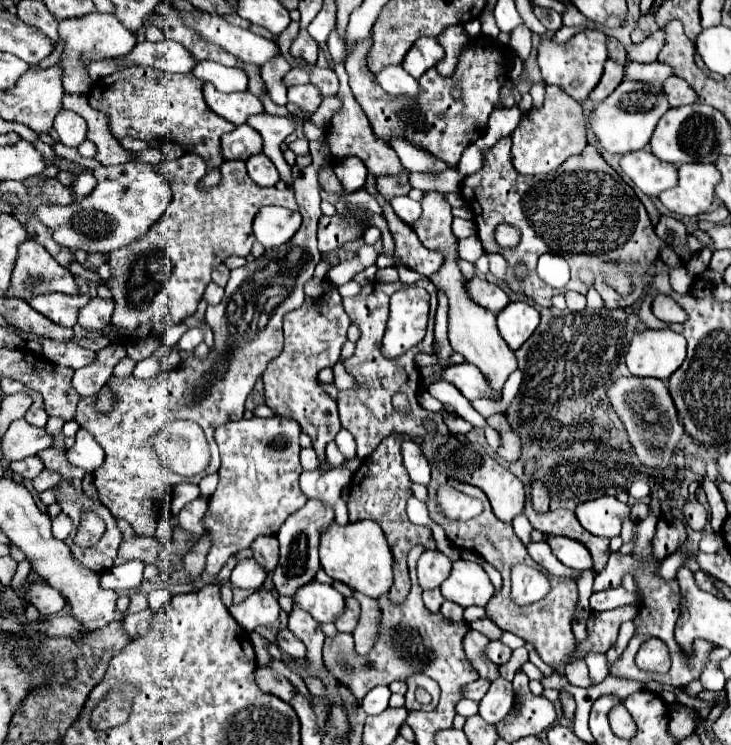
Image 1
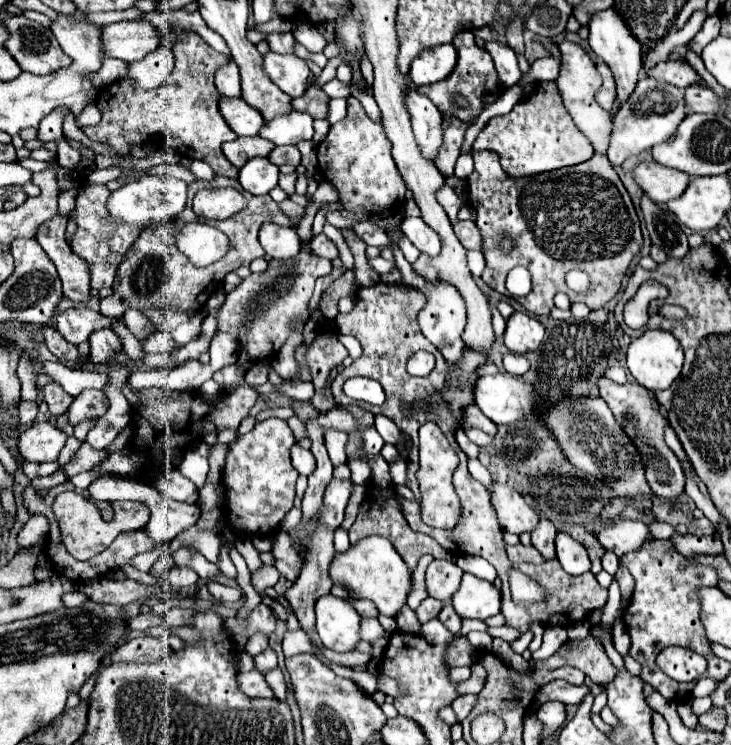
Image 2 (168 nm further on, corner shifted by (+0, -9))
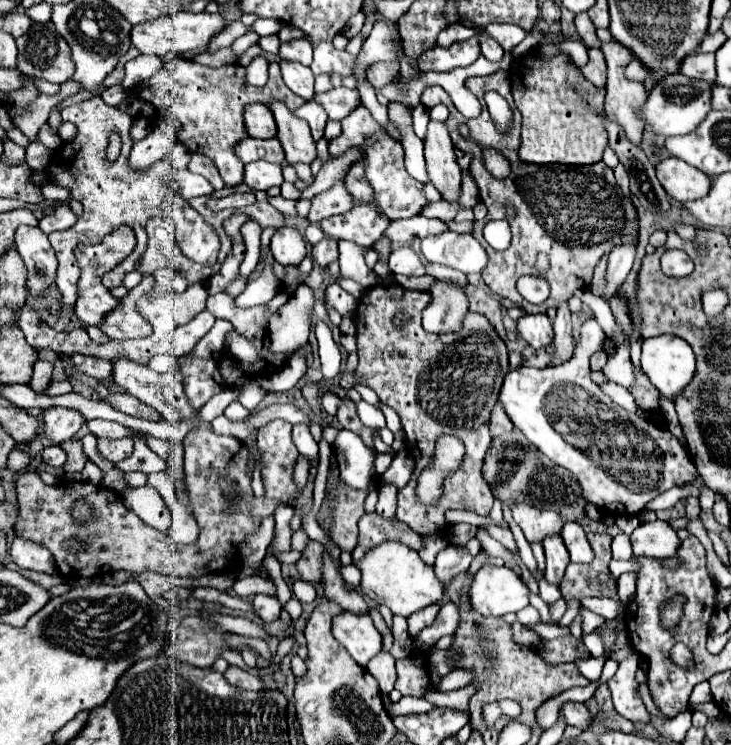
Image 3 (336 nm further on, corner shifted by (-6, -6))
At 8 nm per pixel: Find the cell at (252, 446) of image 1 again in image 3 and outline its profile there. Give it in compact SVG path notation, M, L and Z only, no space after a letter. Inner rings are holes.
M275 419L269 421L267 425L263 425L259 429L259 437L257 437L257 447L261 453L261 479L263 479L263 487L265 487L265 497L267 499L279 499L281 503L289 503L295 495L297 495L297 483L293 479L293 469L297 463L297 449L291 441L291 423L283 421L283 419Z

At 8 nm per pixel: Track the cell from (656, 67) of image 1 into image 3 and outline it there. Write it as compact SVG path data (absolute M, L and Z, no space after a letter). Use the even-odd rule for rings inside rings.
M695 53L685 57L685 61L681 61L679 73L699 81L715 83L715 53Z

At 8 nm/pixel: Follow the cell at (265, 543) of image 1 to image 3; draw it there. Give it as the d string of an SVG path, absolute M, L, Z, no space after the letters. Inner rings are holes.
M307 541L301 559L295 563L303 581L309 581L311 585L317 585L321 581L321 557L323 545L317 541Z

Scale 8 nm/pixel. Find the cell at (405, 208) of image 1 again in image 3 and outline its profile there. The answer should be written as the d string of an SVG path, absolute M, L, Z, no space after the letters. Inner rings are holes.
M445 231L439 235L429 235L421 241L421 251L427 261L441 263L461 273L481 273L485 263L489 263L487 251L469 233Z

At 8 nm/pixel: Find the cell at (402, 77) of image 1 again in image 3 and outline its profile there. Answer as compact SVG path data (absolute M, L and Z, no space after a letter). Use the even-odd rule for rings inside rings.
M429 121L425 135L425 161L433 185L441 197L455 201L461 189L461 169L457 165L455 147L443 121Z

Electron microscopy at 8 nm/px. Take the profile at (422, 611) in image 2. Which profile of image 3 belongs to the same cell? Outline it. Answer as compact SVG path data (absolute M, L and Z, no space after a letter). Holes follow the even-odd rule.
M429 605L429 607L413 613L413 615L407 619L407 623L409 623L409 635L411 635L411 637L417 637L417 633L419 633L423 627L429 627L429 625L435 621L439 609L441 609L441 605Z

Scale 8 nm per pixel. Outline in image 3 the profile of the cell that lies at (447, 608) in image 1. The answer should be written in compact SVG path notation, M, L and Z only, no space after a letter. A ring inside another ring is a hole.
M453 601L445 603L431 627L425 627L419 635L417 641L425 641L425 645L437 643L443 635L453 635L459 627L459 609Z

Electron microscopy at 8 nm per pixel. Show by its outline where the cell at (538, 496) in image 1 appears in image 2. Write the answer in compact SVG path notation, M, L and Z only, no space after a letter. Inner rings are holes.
M541 518L539 524L537 524L537 530L531 532L533 546L541 552L541 556L545 560L553 560L555 558L555 536L557 536L555 526L545 518Z

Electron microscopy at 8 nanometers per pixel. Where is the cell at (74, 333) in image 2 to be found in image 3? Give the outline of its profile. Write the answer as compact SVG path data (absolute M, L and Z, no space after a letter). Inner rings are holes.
M145 275L141 283L127 291L127 295L119 299L119 305L103 317L99 329L109 339L139 339L151 335L151 323L137 313L137 297L149 293L153 283L153 275Z

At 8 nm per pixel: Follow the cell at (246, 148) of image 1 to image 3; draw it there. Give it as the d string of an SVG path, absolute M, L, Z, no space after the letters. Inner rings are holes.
M245 137L235 145L235 153L243 165L265 159L271 163L283 163L285 153L281 153L281 143L277 139L253 139Z

